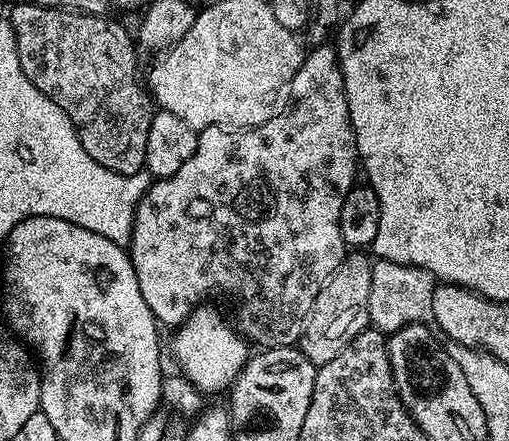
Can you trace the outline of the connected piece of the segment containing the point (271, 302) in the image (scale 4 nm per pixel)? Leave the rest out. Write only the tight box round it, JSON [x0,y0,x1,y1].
[129,45,361,348]

